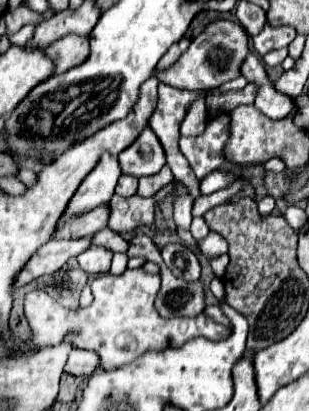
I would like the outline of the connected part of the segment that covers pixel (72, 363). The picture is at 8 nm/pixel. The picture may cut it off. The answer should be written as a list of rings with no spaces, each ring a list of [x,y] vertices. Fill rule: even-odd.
[[[73,349],[71,355],[69,355],[69,361],[65,365],[65,371],[71,373],[71,375],[85,375],[85,377],[89,377],[99,365],[101,365],[101,359],[97,359],[95,351]]]

